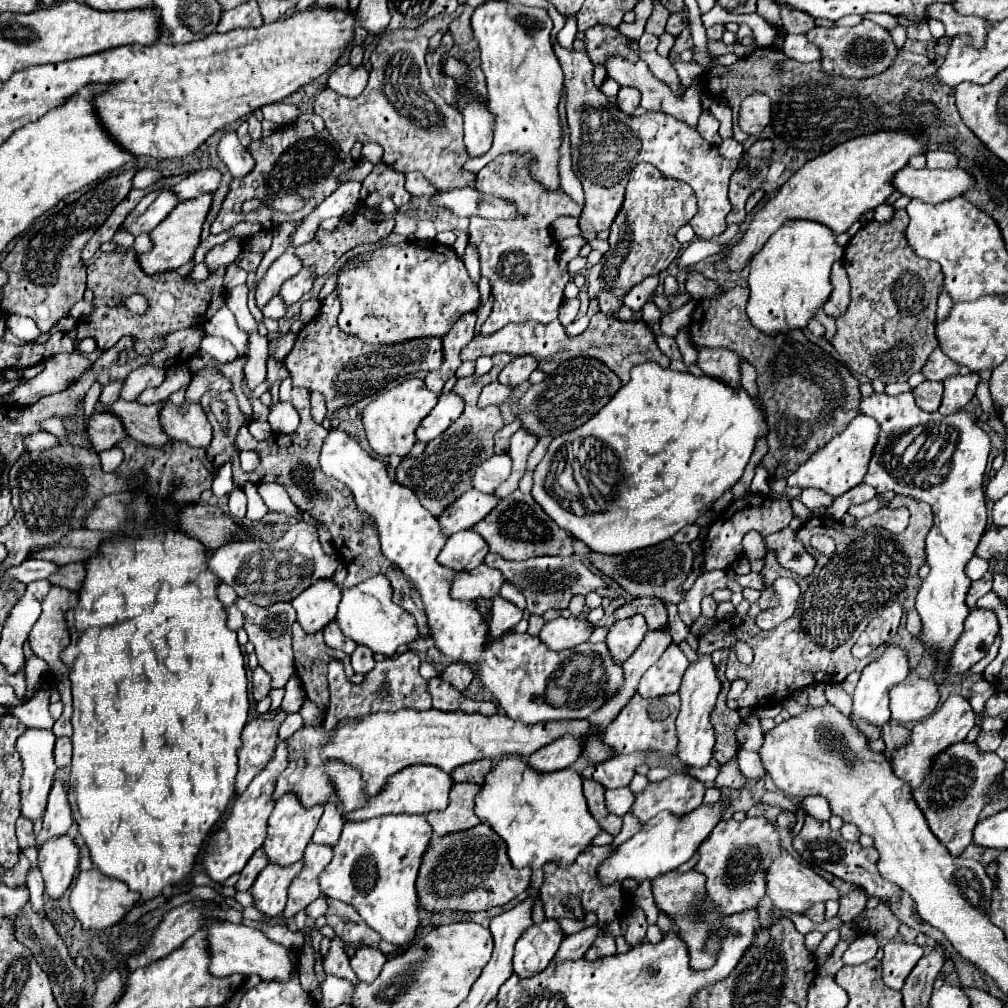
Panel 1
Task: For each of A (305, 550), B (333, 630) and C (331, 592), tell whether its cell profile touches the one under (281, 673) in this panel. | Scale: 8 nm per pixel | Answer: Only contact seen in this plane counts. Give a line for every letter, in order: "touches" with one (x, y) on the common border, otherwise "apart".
A: touches (262, 607)
B: apart
C: touches (294, 610)

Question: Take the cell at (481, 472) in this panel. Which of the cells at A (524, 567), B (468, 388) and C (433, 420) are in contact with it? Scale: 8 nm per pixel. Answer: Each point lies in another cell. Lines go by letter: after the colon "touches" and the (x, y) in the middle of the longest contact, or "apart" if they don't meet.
A: apart
B: touches (476, 468)
C: apart

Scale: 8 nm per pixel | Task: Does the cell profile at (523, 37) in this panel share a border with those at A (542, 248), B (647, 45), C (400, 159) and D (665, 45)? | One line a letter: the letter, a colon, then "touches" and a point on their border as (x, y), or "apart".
A: touches (526, 169)
B: apart
C: touches (465, 170)
D: apart

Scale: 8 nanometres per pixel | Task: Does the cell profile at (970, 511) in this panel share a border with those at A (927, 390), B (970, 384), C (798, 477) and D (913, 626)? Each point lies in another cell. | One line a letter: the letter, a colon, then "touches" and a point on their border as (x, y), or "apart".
A: touches (919, 406)
B: touches (949, 414)
C: touches (873, 444)
D: touches (920, 620)

